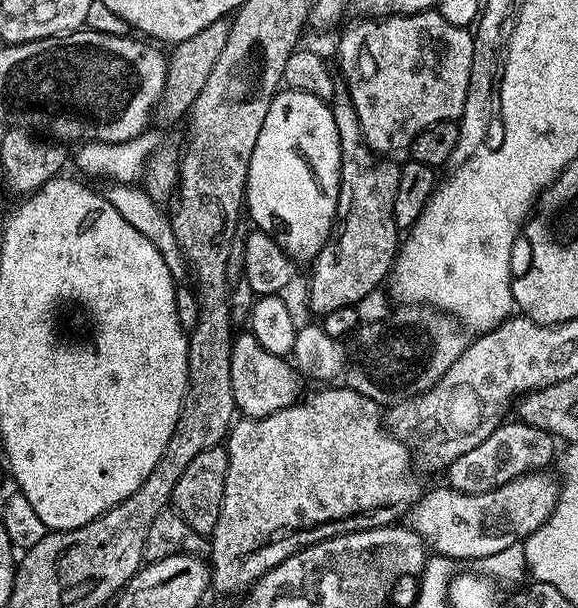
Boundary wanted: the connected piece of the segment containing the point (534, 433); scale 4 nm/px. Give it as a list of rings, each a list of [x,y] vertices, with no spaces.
[[[521,421],[503,422],[495,429],[488,441],[480,441],[476,449],[464,453],[464,457],[456,457],[456,461],[448,468],[449,486],[466,495],[488,493],[500,485],[508,485],[508,481],[518,479],[521,475],[541,472],[546,466],[553,464],[556,459],[554,446],[556,440],[544,429],[533,427]]]

